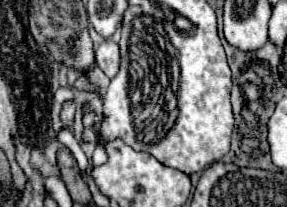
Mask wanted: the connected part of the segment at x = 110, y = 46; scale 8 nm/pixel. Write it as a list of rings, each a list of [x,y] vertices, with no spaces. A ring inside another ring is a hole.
[[[103,41],[95,51],[95,59],[107,77],[115,77],[119,71],[119,45],[113,41]]]

